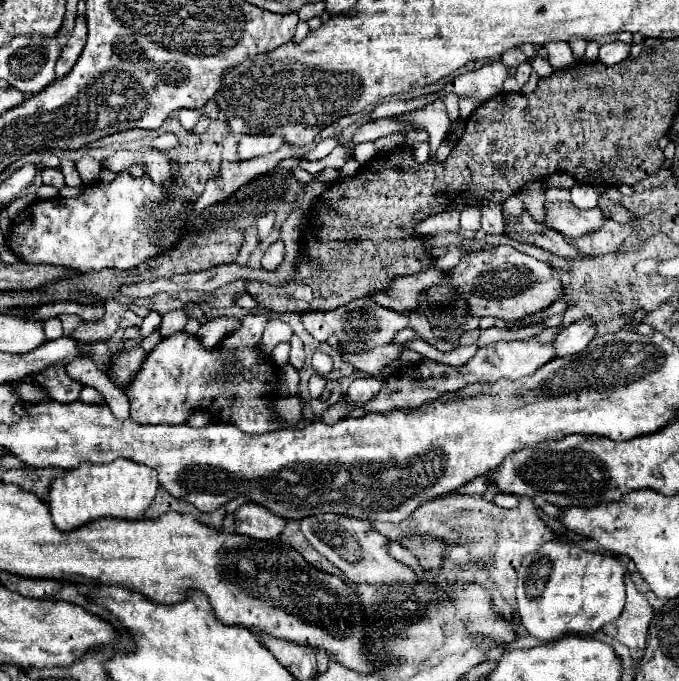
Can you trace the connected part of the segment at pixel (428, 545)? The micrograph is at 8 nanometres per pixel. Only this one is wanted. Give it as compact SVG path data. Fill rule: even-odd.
M410 536L404 538L402 544L420 560L424 570L436 570L442 564L442 556L444 556L444 546L442 542L434 540L434 538L422 538L422 536Z

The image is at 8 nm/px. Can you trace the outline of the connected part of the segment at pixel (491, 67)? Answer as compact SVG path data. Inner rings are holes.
M502 62L484 64L478 70L456 76L456 82L448 82L438 92L438 98L444 100L448 94L456 94L458 98L474 98L478 104L502 92L502 84L508 78L508 70Z

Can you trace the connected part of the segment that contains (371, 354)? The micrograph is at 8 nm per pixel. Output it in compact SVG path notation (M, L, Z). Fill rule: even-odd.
M386 344L380 348L368 350L368 352L344 354L344 360L350 362L360 372L366 372L370 376L378 376L386 366L390 366L394 360L398 360L404 350L406 350L404 344Z

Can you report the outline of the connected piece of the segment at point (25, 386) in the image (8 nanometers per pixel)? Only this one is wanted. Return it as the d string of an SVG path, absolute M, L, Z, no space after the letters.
M16 382L14 386L16 386L20 398L26 402L48 400L48 394L44 394L44 390L40 390L40 386L32 386L32 382Z

